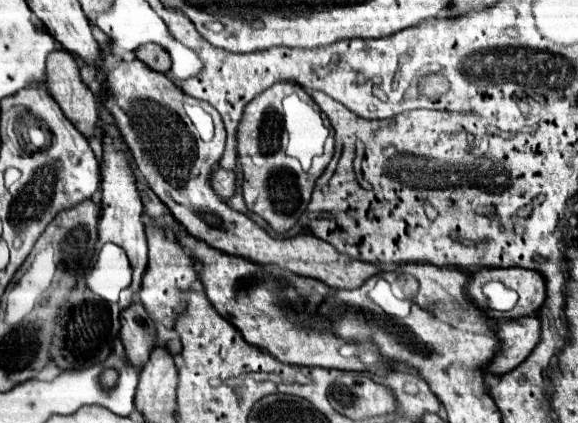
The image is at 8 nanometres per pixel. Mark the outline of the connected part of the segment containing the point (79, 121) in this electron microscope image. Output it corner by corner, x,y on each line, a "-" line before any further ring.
64,47
54,49
52,53
48,53
46,59
46,89
48,93
56,99
56,103
60,105
60,109
64,111
64,115
74,121
74,127
84,135
84,137
92,137
94,135
94,127
98,125
98,111
96,111
96,97
94,93
84,85
82,77
80,77
80,69
76,63
74,53
66,51

